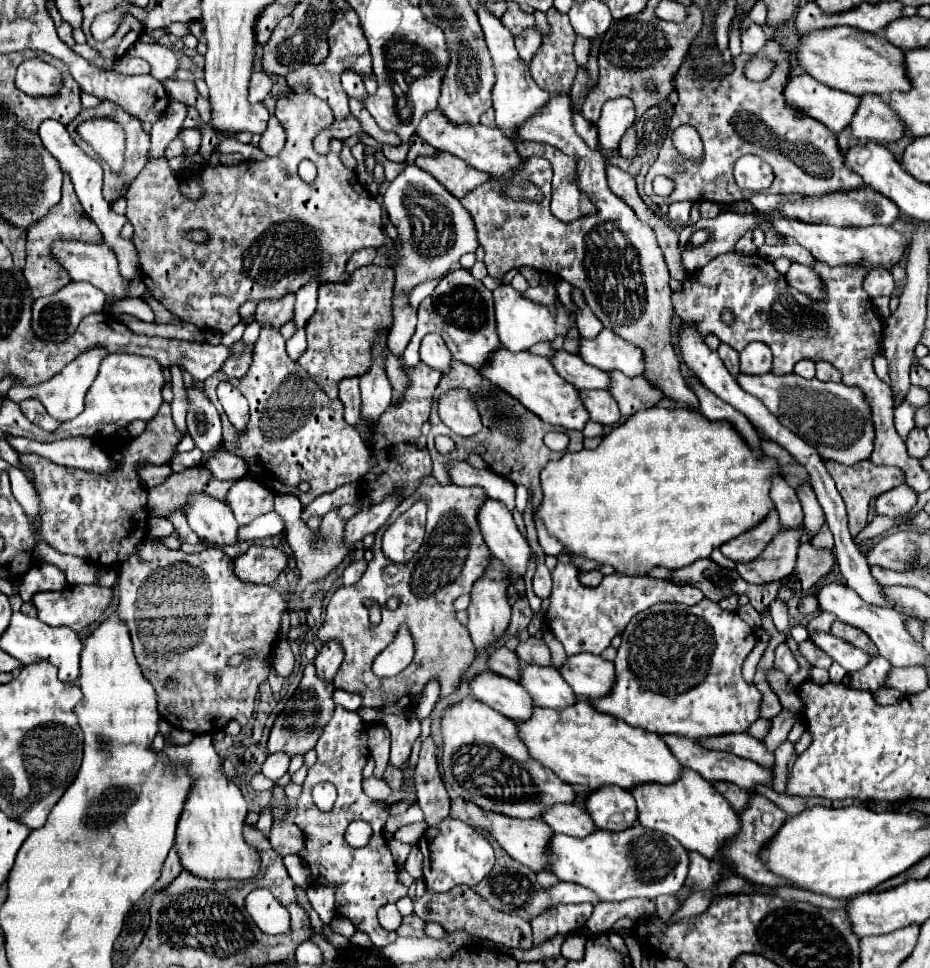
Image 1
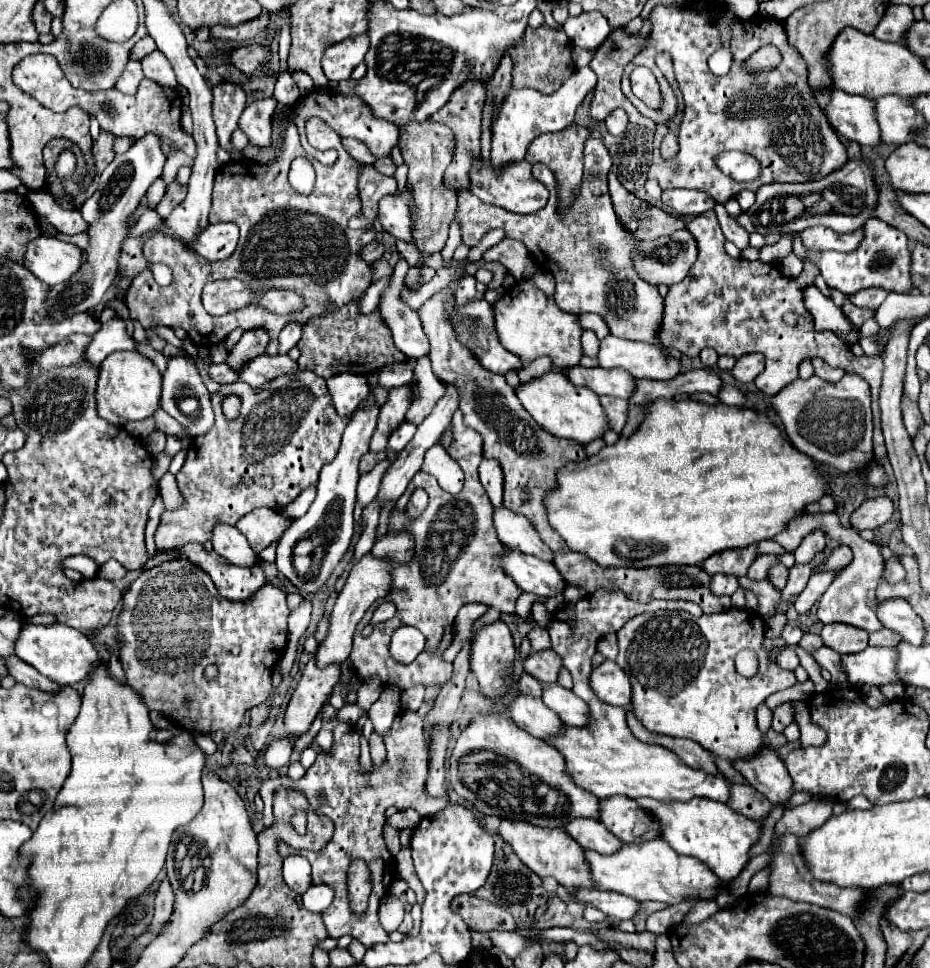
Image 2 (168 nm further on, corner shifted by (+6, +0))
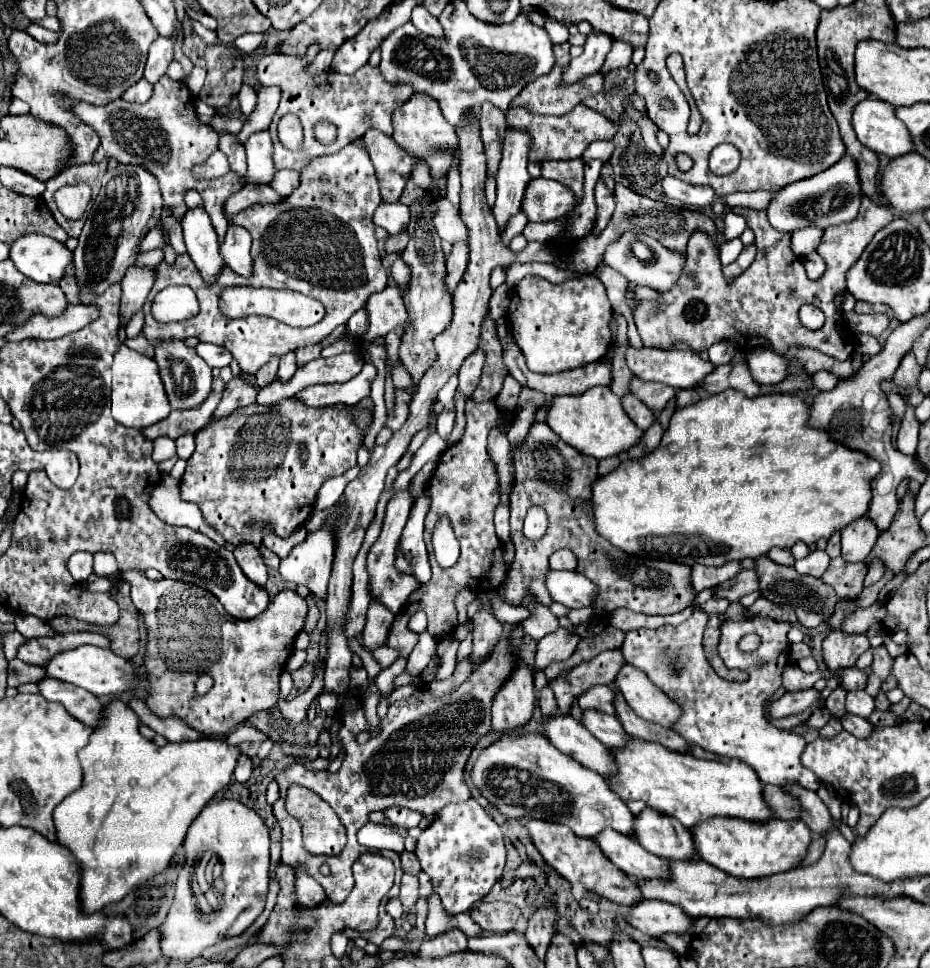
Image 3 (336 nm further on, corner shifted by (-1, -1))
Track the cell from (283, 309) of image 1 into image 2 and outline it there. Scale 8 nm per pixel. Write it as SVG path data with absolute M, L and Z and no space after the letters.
M249 329L249 331L245 331L241 341L233 347L233 351L231 351L229 359L227 359L227 365L237 371L239 361L243 361L245 357L257 357L257 355L265 353L267 343L269 343L269 333L265 329Z

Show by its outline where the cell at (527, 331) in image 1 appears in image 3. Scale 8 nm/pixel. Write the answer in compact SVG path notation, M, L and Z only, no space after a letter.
M592 274L562 284L552 284L540 276L528 276L512 294L508 320L512 322L512 334L528 368L538 374L556 374L598 362L614 344L608 326L612 320L612 306L604 284Z

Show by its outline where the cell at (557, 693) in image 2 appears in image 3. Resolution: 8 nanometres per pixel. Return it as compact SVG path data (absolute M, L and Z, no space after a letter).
M584 710L582 726L590 730L590 734L594 734L610 750L622 748L626 744L626 730L616 716L608 716L596 710Z

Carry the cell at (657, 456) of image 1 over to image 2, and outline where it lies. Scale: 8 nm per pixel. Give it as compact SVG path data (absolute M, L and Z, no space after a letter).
M653 401L643 407L643 421L639 427L629 435L619 435L619 441L615 445L605 445L597 455L587 457L579 463L567 463L557 471L557 487L545 493L545 509L549 515L551 527L565 539L571 551L583 553L597 561L603 567L663 567L663 565L701 565L709 555L735 549L735 547L747 547L751 543L773 539L779 529L785 529L787 521L793 519L795 513L803 511L807 503L817 501L825 493L827 479L817 469L817 465L805 457L805 453L799 453L791 447L789 441L785 441L779 433L779 429L763 415L757 415L755 411L743 411L739 407L729 405L705 405L701 401Z

